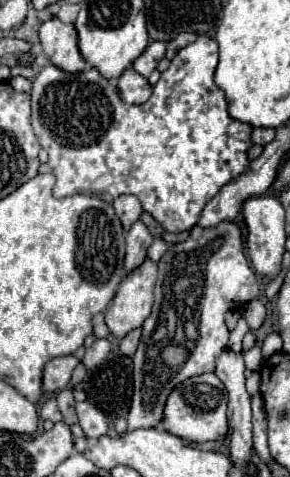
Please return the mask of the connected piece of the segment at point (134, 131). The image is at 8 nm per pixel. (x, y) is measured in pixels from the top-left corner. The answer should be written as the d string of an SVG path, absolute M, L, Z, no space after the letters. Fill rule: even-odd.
M199 35L195 43L189 43L187 47L183 47L175 59L171 61L169 69L161 75L161 79L157 81L157 85L153 87L153 95L141 103L141 105L127 105L119 99L119 93L117 93L117 87L107 81L97 69L89 69L89 71L83 71L79 75L71 75L71 73L65 73L61 71L59 67L55 65L47 65L39 71L39 75L33 79L33 91L31 91L31 123L33 123L33 129L37 133L37 139L41 143L41 147L49 153L49 165L57 177L57 183L55 183L55 189L53 189L53 195L55 197L67 197L67 195L75 195L75 193L85 193L85 195L95 195L107 203L111 203L113 199L117 199L119 195L123 193L131 193L135 195L143 209L147 213L151 213L163 227L165 231L189 231L201 217L201 211L203 207L219 193L219 189L233 181L235 177L239 177L247 167L249 167L249 159L247 159L247 151L249 147L253 145L251 143L251 127L247 123L241 123L241 121L235 121L229 117L227 113L227 101L225 101L225 93L215 85L213 81L213 73L215 73L215 67L217 67L217 41L211 39L209 35Z

